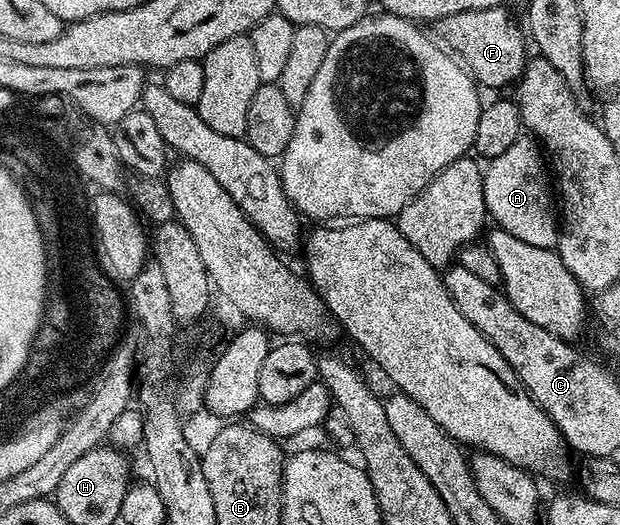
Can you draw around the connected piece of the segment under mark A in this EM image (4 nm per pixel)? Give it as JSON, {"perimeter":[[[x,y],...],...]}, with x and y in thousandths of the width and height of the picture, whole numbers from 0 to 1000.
{"perimeter":[[[840,259],[816,290],[808,290],[808,297],[784,310],[779,371],[790,421],[798,423],[803,436],[821,442],[821,450],[834,450],[834,457],[847,457],[847,465],[860,465],[860,472],[895,476],[900,470],[905,415],[879,314],[879,288],[861,263]]]}

